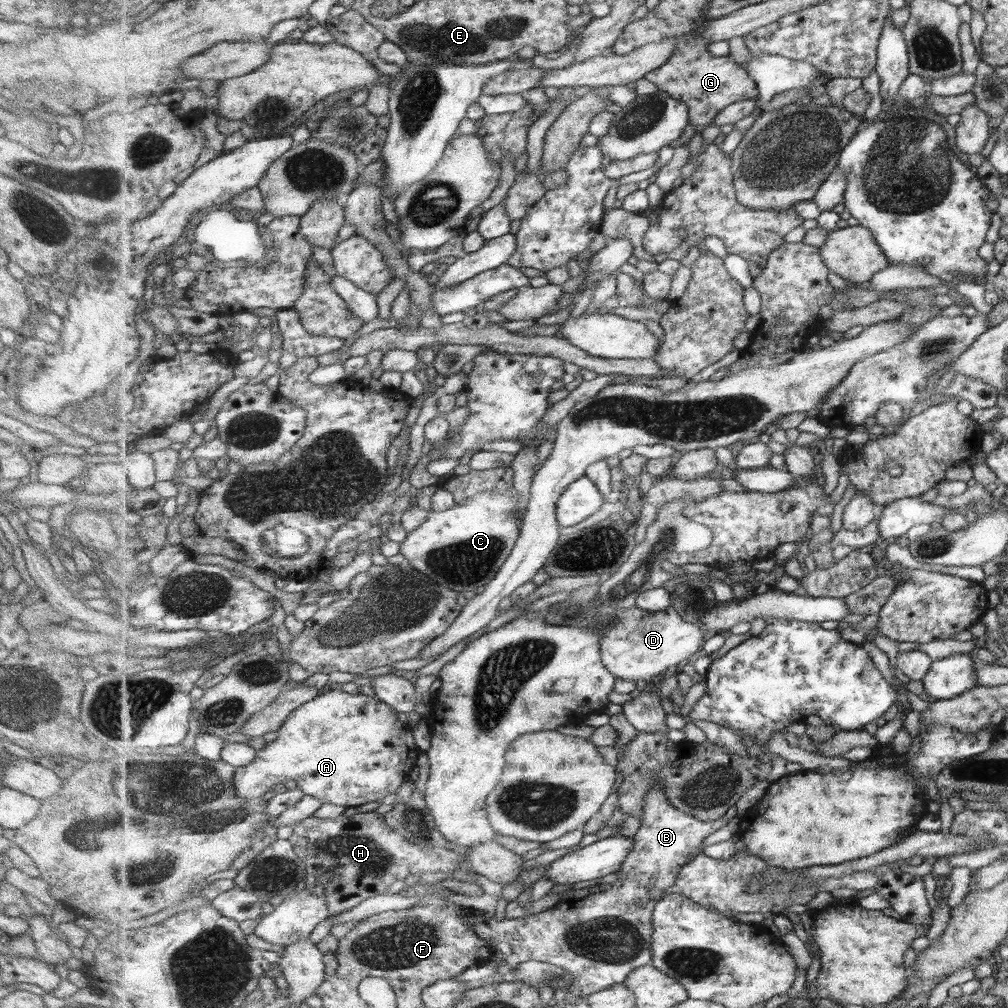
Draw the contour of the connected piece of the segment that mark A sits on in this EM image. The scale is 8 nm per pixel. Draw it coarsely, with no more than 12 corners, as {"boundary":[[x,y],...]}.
{"boundary":[[329,686],[236,770],[343,807],[397,792],[421,753],[375,696]]}

